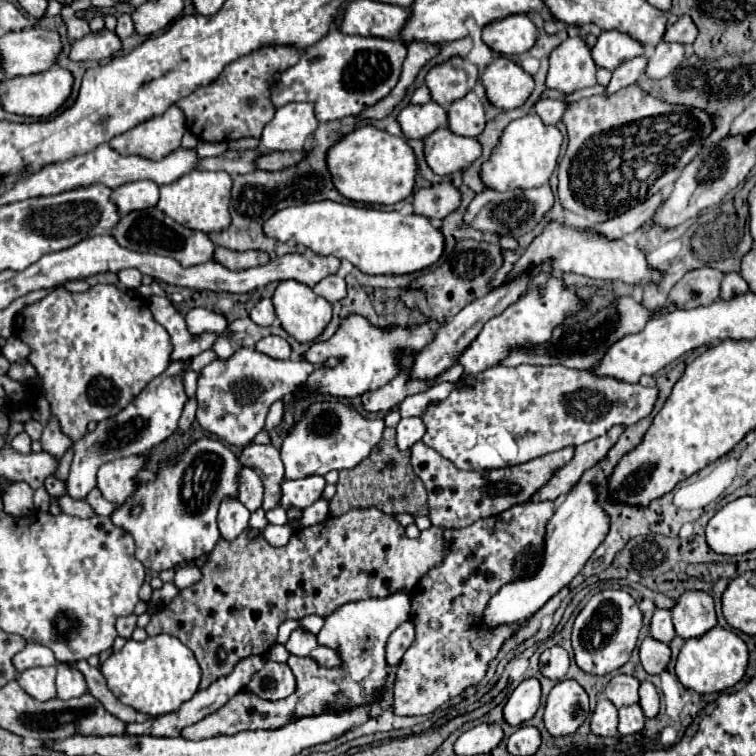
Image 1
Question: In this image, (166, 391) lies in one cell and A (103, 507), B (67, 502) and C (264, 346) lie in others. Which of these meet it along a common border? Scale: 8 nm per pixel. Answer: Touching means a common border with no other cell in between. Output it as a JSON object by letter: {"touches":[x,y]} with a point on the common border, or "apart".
{"A":{"touches":[90,491]},"B":{"touches":[73,497]},"C":"apart"}

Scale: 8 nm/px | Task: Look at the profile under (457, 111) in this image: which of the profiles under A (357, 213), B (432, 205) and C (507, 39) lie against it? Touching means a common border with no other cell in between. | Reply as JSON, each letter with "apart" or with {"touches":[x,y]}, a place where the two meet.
{"A":"apart","B":"apart","C":"apart"}

